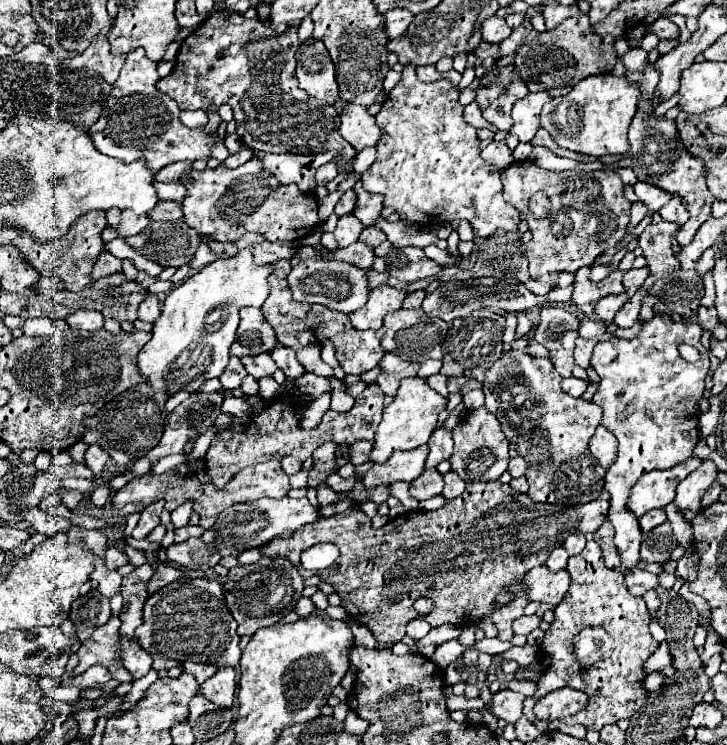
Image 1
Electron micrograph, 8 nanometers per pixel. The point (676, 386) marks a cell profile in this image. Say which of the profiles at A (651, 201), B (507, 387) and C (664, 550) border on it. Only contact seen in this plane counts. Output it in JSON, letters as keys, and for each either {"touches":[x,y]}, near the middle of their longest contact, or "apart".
{"A":"apart","B":{"touches":[600,409]},"C":{"touches":[640,546]}}

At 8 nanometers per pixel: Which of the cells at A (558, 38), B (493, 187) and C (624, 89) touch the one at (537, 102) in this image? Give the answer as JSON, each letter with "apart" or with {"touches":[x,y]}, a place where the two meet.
{"A":{"touches":[543,90]},"B":"apart","C":{"touches":[541,111]}}

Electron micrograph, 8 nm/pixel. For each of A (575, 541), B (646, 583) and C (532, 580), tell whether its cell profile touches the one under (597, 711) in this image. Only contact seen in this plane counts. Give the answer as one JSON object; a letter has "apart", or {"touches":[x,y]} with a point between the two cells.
{"A":{"touches":[579,552]},"B":{"touches":[628,590]},"C":{"touches":[567,589]}}

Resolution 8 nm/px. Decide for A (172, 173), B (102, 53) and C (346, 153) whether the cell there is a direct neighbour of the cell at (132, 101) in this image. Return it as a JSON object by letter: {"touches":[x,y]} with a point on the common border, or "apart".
{"A":{"touches":[173,162]},"B":{"touches":[121,69]},"C":{"touches":[167,95]}}

